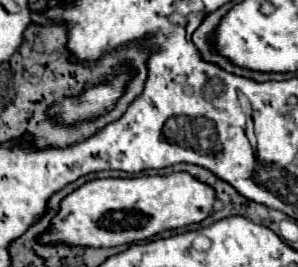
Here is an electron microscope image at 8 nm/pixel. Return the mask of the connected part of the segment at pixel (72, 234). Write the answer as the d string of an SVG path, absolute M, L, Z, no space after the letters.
M186 171L130 179L94 179L62 201L60 213L54 217L50 231L42 235L42 243L116 247L144 241L162 231L204 221L210 215L214 201L214 189L196 177L190 177Z

